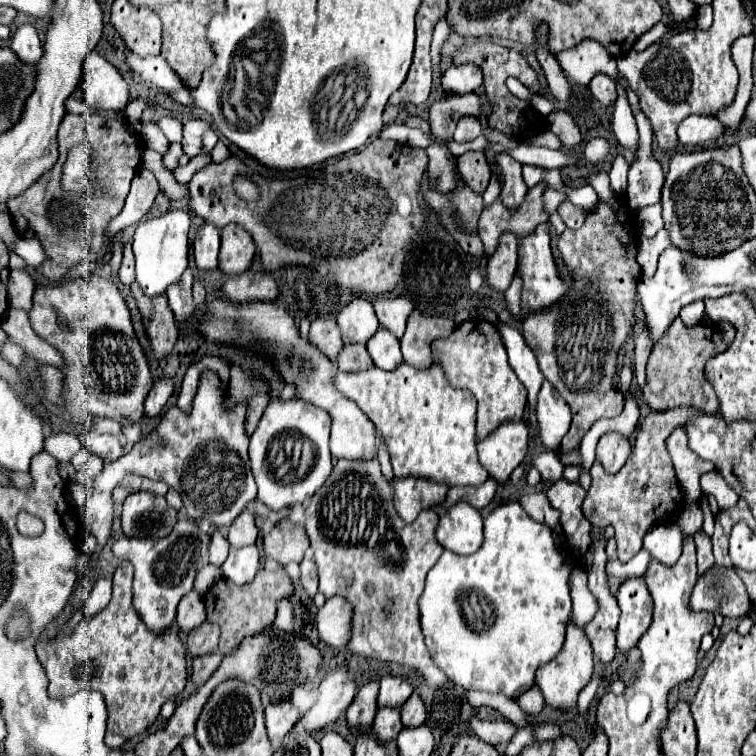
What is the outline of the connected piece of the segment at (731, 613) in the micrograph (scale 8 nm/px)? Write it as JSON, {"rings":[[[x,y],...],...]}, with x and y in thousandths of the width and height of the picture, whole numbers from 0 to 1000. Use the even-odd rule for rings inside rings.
{"rings":[[[948,749],[925,762],[911,794],[914,807],[933,807],[964,817],[988,815],[991,802],[991,786],[975,757],[970,751]]]}

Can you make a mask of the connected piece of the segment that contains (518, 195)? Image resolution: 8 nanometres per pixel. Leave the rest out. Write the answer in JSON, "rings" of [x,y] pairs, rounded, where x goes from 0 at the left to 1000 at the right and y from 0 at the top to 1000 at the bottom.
{"rings":[[[657,204],[655,217],[665,230],[665,249],[660,262],[668,267],[668,275],[684,278],[692,270],[697,254],[697,246],[689,235],[689,217],[681,214],[673,204]]]}

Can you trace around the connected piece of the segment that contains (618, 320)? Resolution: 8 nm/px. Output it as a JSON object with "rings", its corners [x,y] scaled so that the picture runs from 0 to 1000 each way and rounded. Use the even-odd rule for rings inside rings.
{"rings":[[[790,270],[790,275],[776,283],[774,302],[747,304],[737,320],[742,339],[758,365],[758,389],[750,392],[745,402],[737,402],[737,407],[700,415],[697,423],[692,423],[692,444],[702,458],[702,463],[708,466],[718,497],[734,511],[734,516],[747,526],[747,532],[755,537],[758,545],[758,561],[747,574],[747,582],[742,585],[745,598],[763,595],[771,577],[792,553],[811,553],[819,550],[824,542],[824,524],[811,513],[811,500],[813,500],[816,466],[827,452],[827,447],[837,439],[837,423],[843,410],[840,381],[848,365],[848,354],[843,349],[840,323],[843,323],[843,312],[832,310],[816,294],[816,283],[808,280],[803,270]]]}

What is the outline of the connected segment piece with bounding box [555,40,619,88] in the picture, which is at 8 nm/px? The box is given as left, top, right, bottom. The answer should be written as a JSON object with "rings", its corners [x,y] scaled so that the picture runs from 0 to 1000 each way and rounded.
{"rings":[[[774,53],[758,66],[737,69],[734,77],[742,85],[742,93],[747,95],[750,106],[771,116],[776,116],[779,106],[790,98],[803,98],[811,106],[819,98],[813,79],[806,71],[800,71],[800,63],[795,63],[792,56],[784,53]]]}

